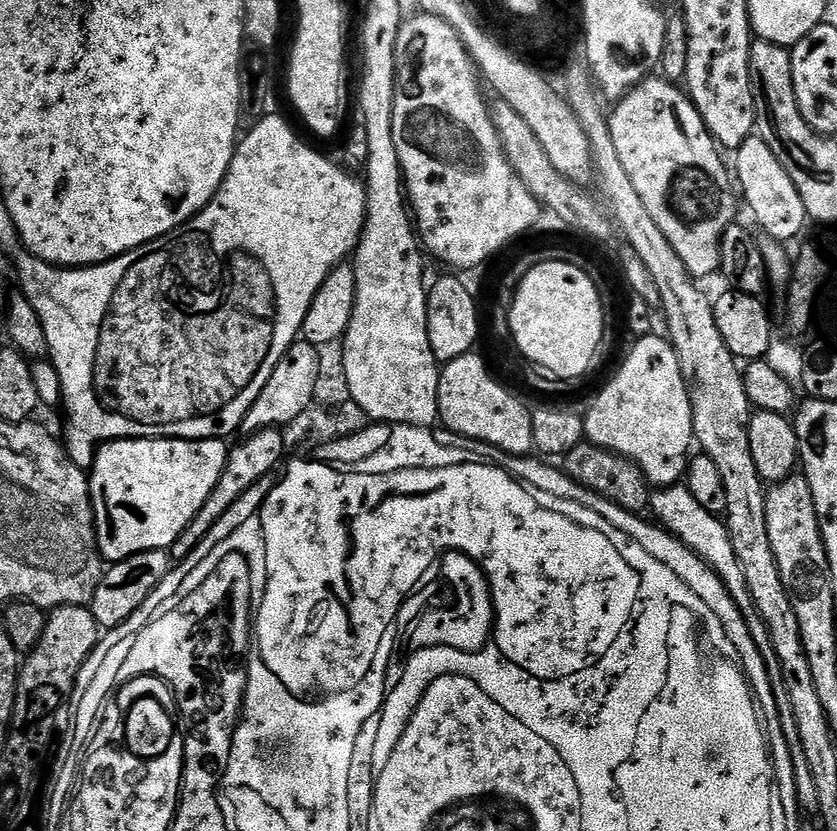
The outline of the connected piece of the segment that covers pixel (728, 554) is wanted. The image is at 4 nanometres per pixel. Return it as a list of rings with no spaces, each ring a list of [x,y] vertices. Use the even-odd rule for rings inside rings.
[[[670,484],[660,486],[652,493],[650,501],[651,515],[656,515],[655,519],[667,531],[671,532],[676,539],[682,541],[689,550],[695,552],[717,576],[728,587],[728,592],[732,596],[732,601],[738,606],[742,618],[746,622],[748,635],[756,643],[756,648],[764,660],[767,670],[768,680],[772,684],[772,693],[775,696],[776,709],[779,712],[779,724],[782,726],[783,737],[786,738],[787,749],[790,750],[792,769],[795,774],[796,801],[799,809],[804,813],[817,813],[818,794],[815,793],[814,778],[811,777],[810,764],[803,753],[802,740],[799,737],[798,726],[795,725],[794,712],[791,709],[790,698],[782,681],[781,666],[778,664],[777,655],[774,654],[772,643],[766,632],[762,631],[760,616],[756,612],[754,602],[750,598],[750,590],[746,586],[746,574],[742,574],[742,566],[738,566],[738,558],[734,558],[734,546],[730,546],[730,538],[725,521],[721,517],[710,514],[710,510],[704,509],[698,501],[694,499],[694,494],[683,484]]]

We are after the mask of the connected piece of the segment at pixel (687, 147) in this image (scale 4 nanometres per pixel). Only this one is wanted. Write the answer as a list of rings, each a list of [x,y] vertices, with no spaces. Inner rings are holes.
[[[649,78],[642,81],[636,88],[631,88],[627,94],[620,100],[615,101],[613,110],[611,109],[608,116],[608,125],[610,126],[610,134],[614,134],[614,147],[618,150],[618,158],[622,158],[622,166],[626,166],[626,174],[630,174],[630,178],[634,181],[634,187],[637,188],[638,194],[642,197],[642,202],[646,202],[646,210],[650,210],[650,218],[654,218],[654,222],[658,225],[658,230],[662,230],[662,234],[666,234],[666,242],[670,242],[670,246],[674,246],[674,250],[678,254],[678,258],[682,258],[682,262],[686,266],[686,270],[694,278],[700,276],[716,276],[720,267],[720,243],[722,242],[722,234],[731,226],[737,223],[736,216],[736,200],[738,204],[738,192],[734,187],[734,176],[724,165],[721,149],[718,147],[716,140],[706,130],[706,126],[702,122],[702,118],[698,114],[698,110],[692,105],[691,100],[683,91],[680,92],[668,80],[656,80],[657,78]]]

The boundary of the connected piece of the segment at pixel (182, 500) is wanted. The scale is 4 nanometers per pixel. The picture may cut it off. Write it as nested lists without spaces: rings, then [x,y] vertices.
[[[129,438],[99,445],[90,469],[92,513],[96,519],[96,541],[105,561],[125,560],[139,552],[168,550],[202,510],[206,498],[218,486],[228,461],[229,445],[223,439],[174,440],[171,438]]]

